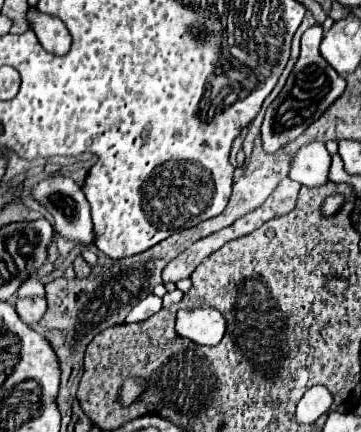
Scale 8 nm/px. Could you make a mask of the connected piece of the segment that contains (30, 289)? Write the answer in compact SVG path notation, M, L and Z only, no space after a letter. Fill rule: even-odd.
M29 278L25 284L21 284L21 288L17 290L17 296L19 298L25 298L25 296L43 296L45 294L45 288L43 284L37 280L37 278Z

